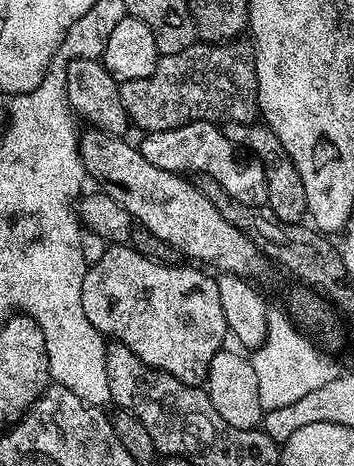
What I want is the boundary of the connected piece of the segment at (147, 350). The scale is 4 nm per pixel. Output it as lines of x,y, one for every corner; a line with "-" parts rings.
111,245
106,248
101,261
88,266
83,284
81,285
81,309
85,309
85,317
89,317
89,321
99,330
99,334
104,337
110,337
112,340
123,343
133,353
137,353
137,357
141,357
141,361
145,361
145,365
156,367
159,371
169,373
173,377
177,377
177,381
182,383
202,384
206,380
210,369
210,362
218,351
225,347
225,341
229,332
227,322
225,321
225,309
221,309
221,293
219,292
218,282
214,278
210,279
207,275
202,275
194,266
191,267
175,267
171,263
156,263
155,260
145,257
141,253
137,253
134,247
130,245

